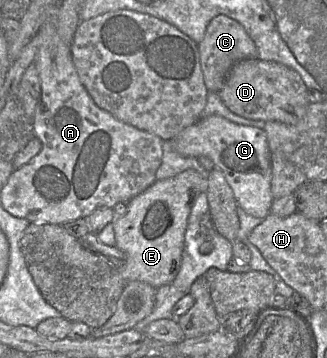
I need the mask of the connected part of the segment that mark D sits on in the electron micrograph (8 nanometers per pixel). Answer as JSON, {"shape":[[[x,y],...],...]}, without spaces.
{"shape":[[[248,58],[232,66],[218,93],[226,107],[239,116],[294,125],[306,114],[308,90],[295,70],[275,61]]]}

